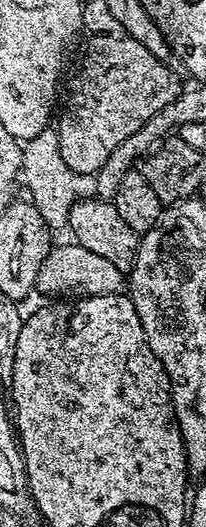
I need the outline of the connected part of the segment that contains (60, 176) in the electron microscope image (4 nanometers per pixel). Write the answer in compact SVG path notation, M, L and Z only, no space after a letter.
M49 127L43 129L38 135L34 135L34 139L23 142L22 152L24 158L22 159L22 179L26 183L30 194L30 199L36 207L38 207L39 214L42 215L43 221L47 223L49 229L59 231L65 230L68 226L69 213L72 210L73 203L80 199L86 199L96 195L97 181L93 174L79 173L73 171L66 163L66 159L62 159L62 147L58 147L58 135L56 129Z

